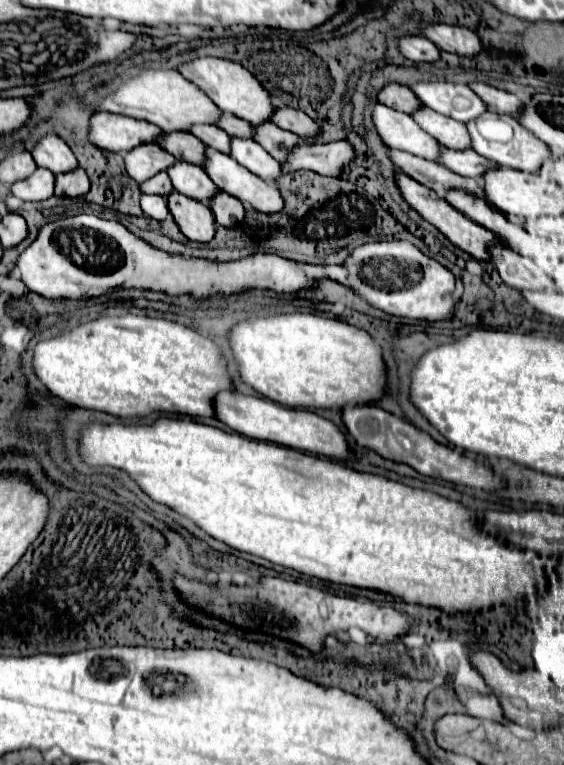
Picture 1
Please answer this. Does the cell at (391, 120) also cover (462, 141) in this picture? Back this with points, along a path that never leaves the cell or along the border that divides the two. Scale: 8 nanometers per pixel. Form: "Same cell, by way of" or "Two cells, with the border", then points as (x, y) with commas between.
Two cells, with the border (410, 114), (410, 117), (426, 133), (435, 137), (436, 141), (441, 145)

